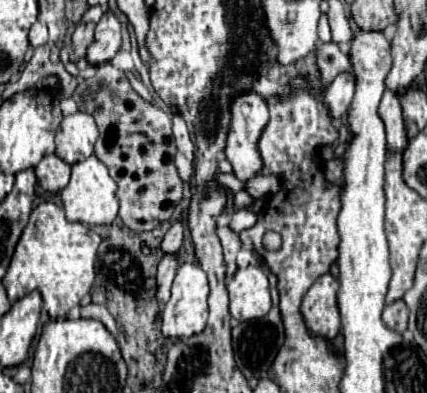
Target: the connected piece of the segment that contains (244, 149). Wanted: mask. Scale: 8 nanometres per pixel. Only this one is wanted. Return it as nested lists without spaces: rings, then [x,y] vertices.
[[[255,89],[241,91],[239,95],[231,97],[229,113],[231,113],[231,125],[229,125],[225,155],[227,155],[229,163],[233,165],[233,173],[237,175],[237,179],[247,181],[247,179],[257,175],[257,169],[261,169],[261,157],[257,153],[257,137],[261,135],[261,129],[269,121],[267,103],[265,103],[265,99]]]

